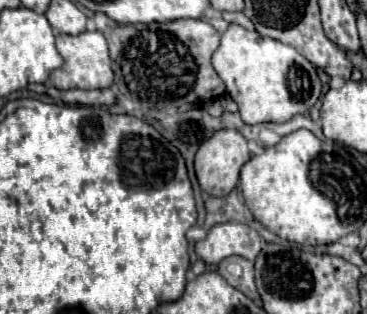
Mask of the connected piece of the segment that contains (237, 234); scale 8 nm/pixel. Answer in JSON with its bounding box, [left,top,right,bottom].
[195,222,261,266]

